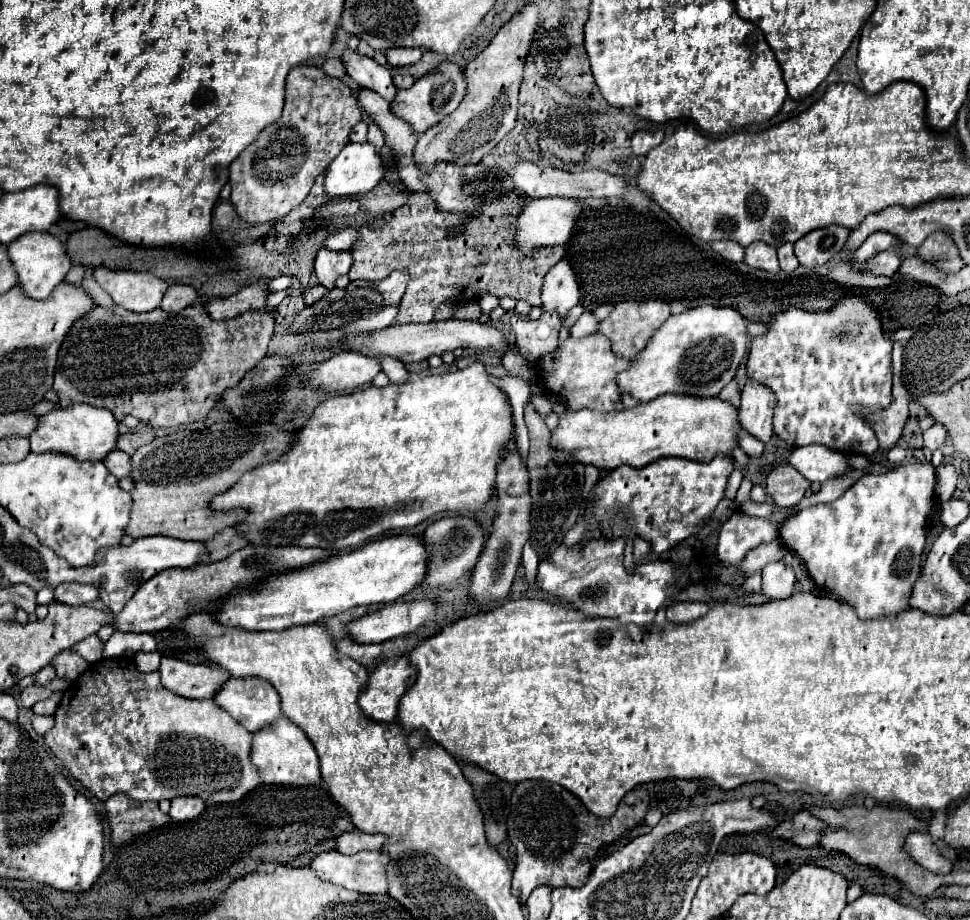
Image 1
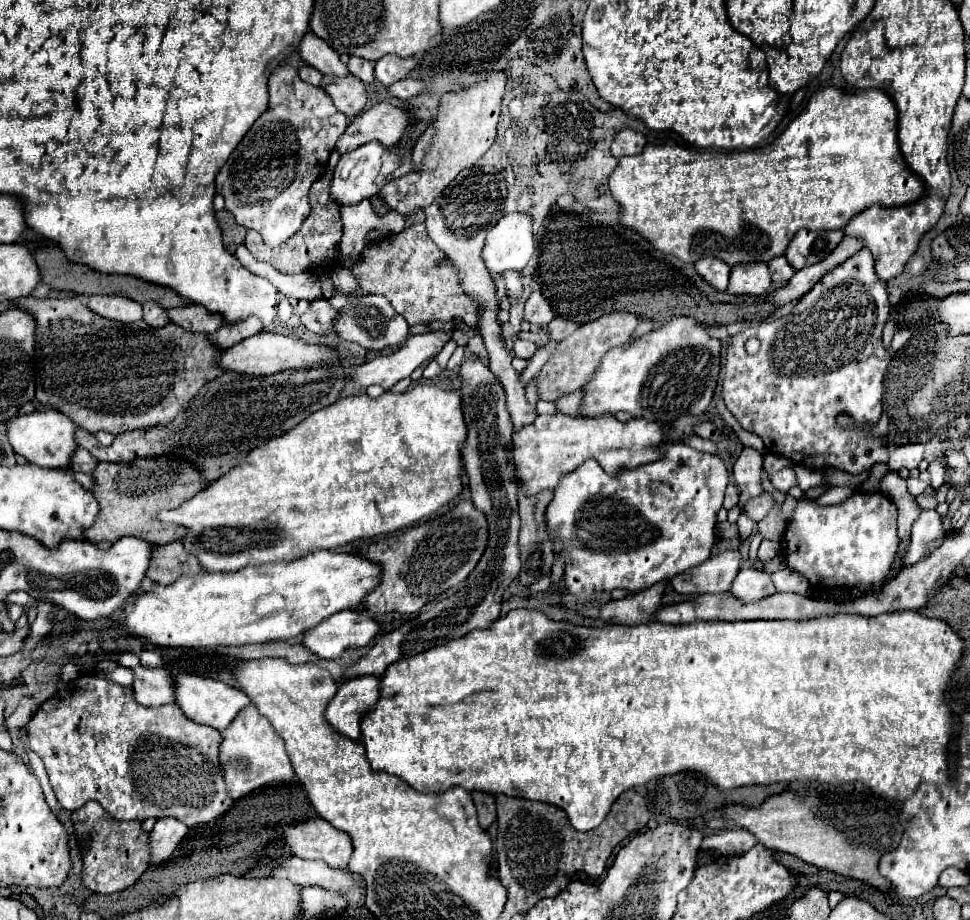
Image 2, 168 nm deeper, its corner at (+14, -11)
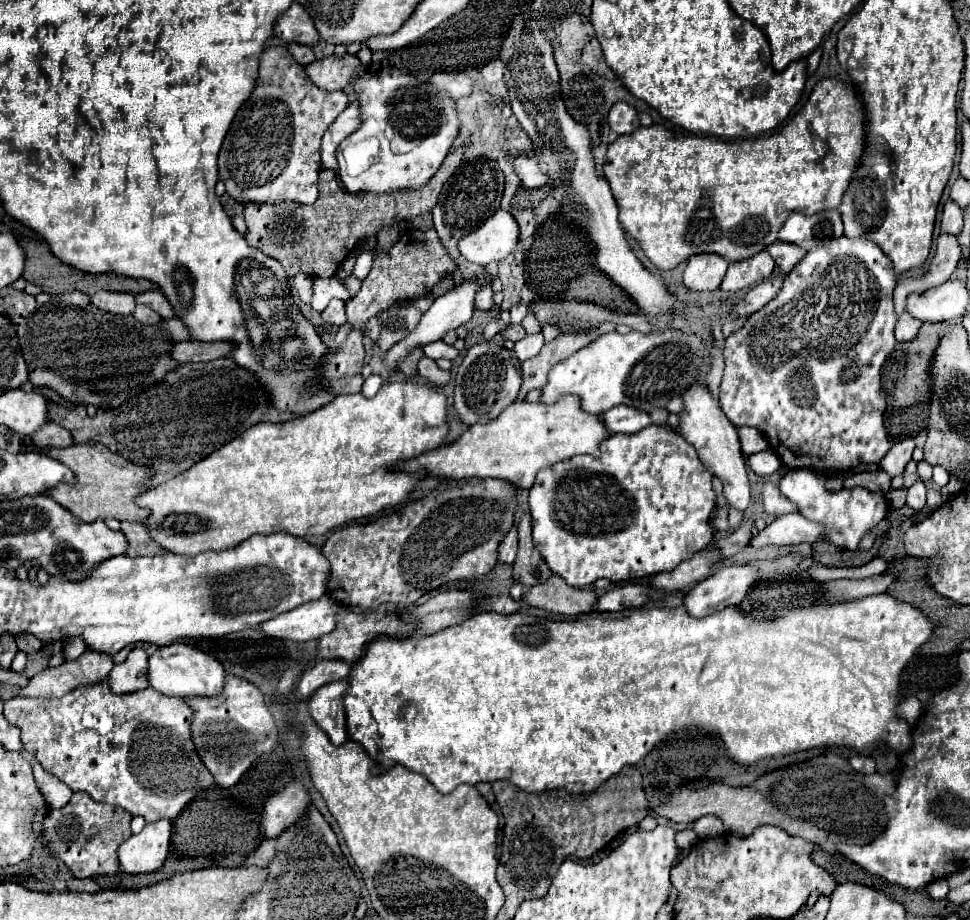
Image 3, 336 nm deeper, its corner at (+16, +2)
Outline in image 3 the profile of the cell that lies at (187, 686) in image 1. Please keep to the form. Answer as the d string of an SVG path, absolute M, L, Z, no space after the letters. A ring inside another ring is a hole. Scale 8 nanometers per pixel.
M134 648L126 662L116 664L112 668L112 672L108 674L108 686L112 688L114 694L128 694L128 692L136 692L148 686L148 678L146 678L146 670L148 670L148 654L142 648Z

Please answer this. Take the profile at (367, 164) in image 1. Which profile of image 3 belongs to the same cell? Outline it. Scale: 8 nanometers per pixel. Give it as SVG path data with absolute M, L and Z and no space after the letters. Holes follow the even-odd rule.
M392 64L376 74L356 78L354 90L360 104L360 126L336 148L338 174L344 188L358 192L418 190L428 184L454 146L460 132L456 100L436 90L430 80L420 80Z

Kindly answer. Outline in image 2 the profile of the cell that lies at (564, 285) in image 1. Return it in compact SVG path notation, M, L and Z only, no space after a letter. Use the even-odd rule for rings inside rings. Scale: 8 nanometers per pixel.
M534 289L526 301L524 319L534 325L548 325L554 319L554 311L540 289Z

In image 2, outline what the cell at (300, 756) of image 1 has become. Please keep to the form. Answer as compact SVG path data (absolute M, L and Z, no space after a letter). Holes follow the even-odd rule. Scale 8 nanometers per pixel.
M254 705L246 707L246 711L238 715L238 719L228 727L228 731L222 731L222 739L224 741L220 747L220 759L230 797L240 799L262 785L294 779L294 767L290 763L284 739L276 733L270 721L258 713Z

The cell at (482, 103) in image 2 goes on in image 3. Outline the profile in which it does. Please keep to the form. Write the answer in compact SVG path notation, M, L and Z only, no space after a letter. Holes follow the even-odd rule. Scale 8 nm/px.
M462 148L452 150L440 170L430 178L424 190L416 190L416 194L408 194L406 190L398 194L350 194L344 190L340 180L332 174L332 170L320 170L320 196L314 204L256 204L248 202L244 208L246 220L246 240L250 246L262 250L266 256L276 258L286 274L292 278L298 272L304 272L310 278L332 278L340 268L342 260L356 246L358 240L376 236L382 226L392 226L400 220L414 218L426 212L432 212L436 206L442 186L454 174L458 164L462 162Z

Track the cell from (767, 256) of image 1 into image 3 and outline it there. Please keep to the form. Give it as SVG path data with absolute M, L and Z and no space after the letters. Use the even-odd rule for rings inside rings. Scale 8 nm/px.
M762 250L760 254L746 258L744 262L730 262L728 272L720 284L720 290L738 292L750 288L762 282L764 278L770 278L772 272L774 272L774 260L766 250Z

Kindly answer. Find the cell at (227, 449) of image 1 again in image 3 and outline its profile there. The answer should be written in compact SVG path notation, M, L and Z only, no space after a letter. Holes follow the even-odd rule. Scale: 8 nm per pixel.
M72 444L68 448L50 448L50 456L64 462L76 476L74 484L58 484L48 494L70 510L76 518L84 522L92 522L96 518L116 518L120 522L146 522L148 510L138 510L134 504L134 496L146 490L148 468L136 466L122 456L110 452L102 444Z

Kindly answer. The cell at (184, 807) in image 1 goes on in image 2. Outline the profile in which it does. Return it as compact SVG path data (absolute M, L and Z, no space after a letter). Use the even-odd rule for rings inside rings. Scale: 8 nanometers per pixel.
M174 817L158 819L150 833L150 847L152 847L150 863L166 861L176 851L176 845L182 841L182 837L186 833L188 833L188 827L182 821L174 819Z

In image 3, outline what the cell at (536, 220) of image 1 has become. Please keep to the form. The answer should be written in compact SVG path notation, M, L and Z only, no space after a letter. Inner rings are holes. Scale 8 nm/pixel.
M504 210L490 216L478 230L458 240L460 254L480 266L504 260L518 244L518 222Z

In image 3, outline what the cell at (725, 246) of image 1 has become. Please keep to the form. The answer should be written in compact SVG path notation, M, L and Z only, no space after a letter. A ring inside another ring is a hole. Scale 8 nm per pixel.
M698 254L688 260L684 284L690 290L716 290L726 274L728 262L718 254Z

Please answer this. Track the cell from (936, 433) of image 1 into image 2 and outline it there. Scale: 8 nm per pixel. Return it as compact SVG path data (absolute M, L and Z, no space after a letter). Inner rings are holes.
M908 443L908 445L900 445L896 449L890 449L888 465L892 471L900 471L902 467L914 469L920 465L922 459L924 459L924 445L922 443Z

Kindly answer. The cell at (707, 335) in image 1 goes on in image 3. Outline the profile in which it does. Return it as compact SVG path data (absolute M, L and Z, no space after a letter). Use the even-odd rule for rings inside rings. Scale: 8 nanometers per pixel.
M666 330L662 334L608 332L550 370L540 402L552 404L560 396L574 394L580 398L580 408L588 414L602 414L618 404L650 412L664 408L670 398L682 396L702 368L704 344L696 334L682 330Z

